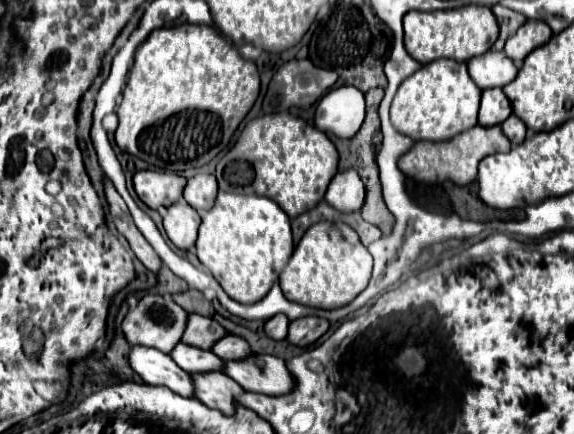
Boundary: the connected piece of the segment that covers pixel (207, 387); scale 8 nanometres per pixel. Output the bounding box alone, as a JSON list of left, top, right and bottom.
[192,372,244,414]

